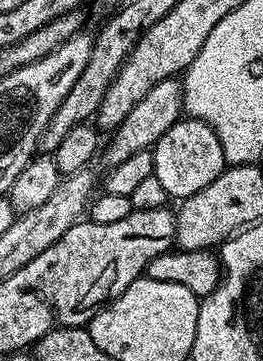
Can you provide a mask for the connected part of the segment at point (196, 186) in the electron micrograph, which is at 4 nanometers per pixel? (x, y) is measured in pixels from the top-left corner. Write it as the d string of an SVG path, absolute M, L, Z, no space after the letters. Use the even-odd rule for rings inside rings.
M182 117L180 122L171 124L163 136L154 142L153 174L163 184L170 199L184 200L195 196L195 192L203 192L211 180L218 178L227 165L223 156L223 144L219 144L219 136L203 120Z

